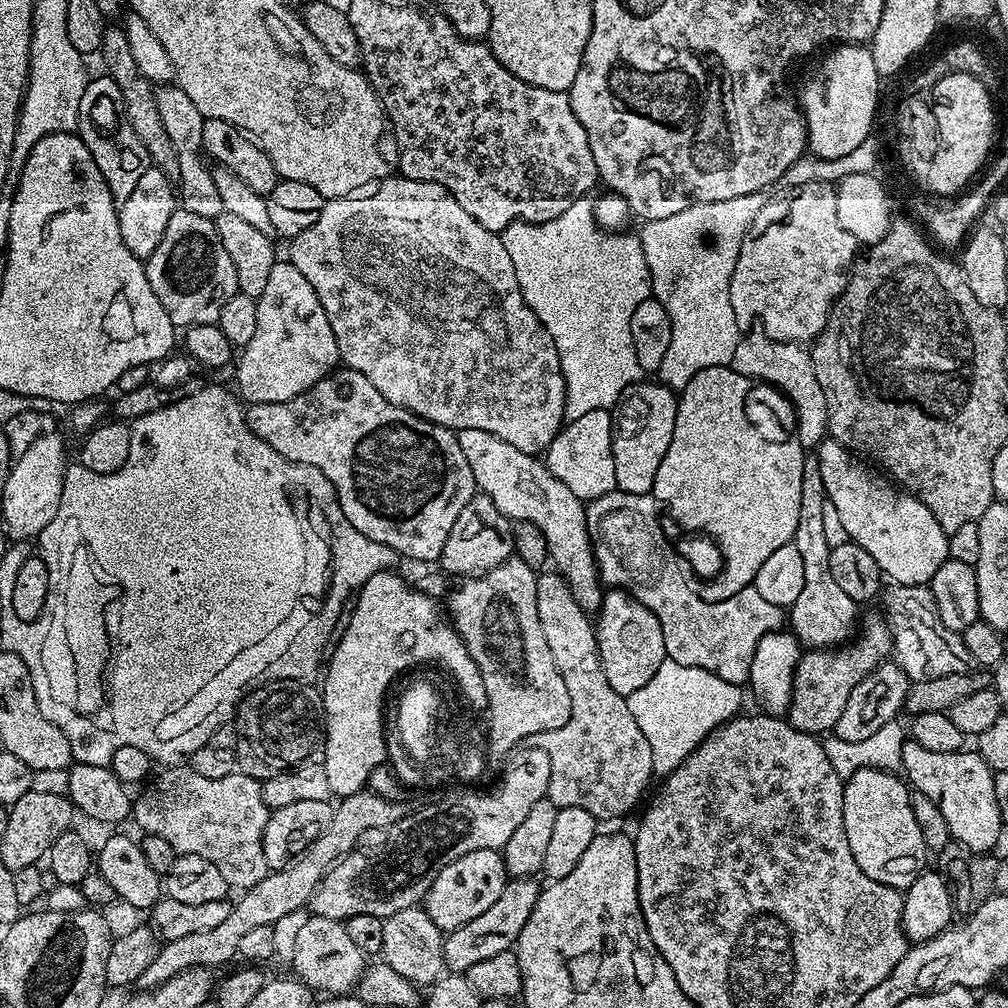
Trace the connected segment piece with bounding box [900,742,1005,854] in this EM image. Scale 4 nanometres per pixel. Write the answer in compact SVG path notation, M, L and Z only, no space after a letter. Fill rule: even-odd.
M908 742L904 745L900 762L907 783L915 791L926 794L926 798L942 810L942 818L946 818L952 840L968 848L964 850L969 853L988 854L999 842L1000 831L1005 825L994 799L994 772L976 750L968 751L934 754L934 750Z

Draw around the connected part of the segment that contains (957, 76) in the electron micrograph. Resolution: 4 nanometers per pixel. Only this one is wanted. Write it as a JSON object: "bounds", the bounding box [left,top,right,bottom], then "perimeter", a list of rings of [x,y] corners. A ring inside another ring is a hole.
{"bounds":[932,73,996,198],"perimeter":[[[950,73],[933,89],[936,92],[936,117],[940,119],[940,132],[944,132],[944,152],[940,152],[936,164],[932,164],[932,194],[952,198],[977,179],[976,171],[981,167],[980,172],[989,159],[992,131],[996,128],[996,116],[992,113],[994,96],[982,82],[966,73]]]}

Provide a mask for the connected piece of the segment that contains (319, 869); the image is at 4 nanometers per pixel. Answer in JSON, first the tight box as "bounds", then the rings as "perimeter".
{"bounds":[135,790,406,990],"perimeter":[[[361,790],[343,797],[339,801],[340,805],[338,803],[335,805],[327,830],[291,864],[269,871],[268,876],[262,878],[253,888],[247,889],[241,895],[244,897],[232,904],[230,914],[218,926],[211,927],[210,930],[186,934],[185,937],[177,940],[167,941],[154,958],[154,962],[150,962],[146,970],[142,970],[135,987],[140,990],[157,988],[162,982],[174,978],[188,968],[219,969],[219,964],[228,964],[232,959],[237,959],[242,946],[242,938],[248,931],[255,930],[257,926],[272,925],[285,914],[304,908],[316,887],[319,886],[320,879],[328,873],[329,868],[336,861],[357,847],[359,835],[364,830],[375,827],[389,829],[406,815],[406,808],[402,805],[391,804],[386,797],[368,791]]]}

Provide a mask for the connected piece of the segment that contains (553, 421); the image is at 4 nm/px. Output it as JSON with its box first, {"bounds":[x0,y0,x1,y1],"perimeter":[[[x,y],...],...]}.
{"bounds":[286,174,566,454],"perimeter":[[[389,174],[363,194],[329,199],[317,220],[307,230],[302,230],[302,234],[291,237],[289,244],[292,245],[288,248],[286,260],[314,288],[337,339],[339,359],[347,367],[358,370],[358,374],[366,374],[374,390],[378,390],[378,394],[382,394],[386,402],[404,408],[415,416],[421,416],[431,424],[451,428],[457,433],[462,430],[484,430],[502,438],[502,442],[510,442],[510,446],[518,446],[518,450],[523,452],[540,454],[550,446],[566,418],[564,375],[560,373],[560,359],[554,342],[534,310],[530,310],[530,306],[522,298],[518,274],[514,274],[514,262],[510,262],[510,254],[506,254],[506,246],[500,241],[499,235],[474,222],[474,218],[470,218],[470,214],[466,214],[466,210],[462,210],[462,206],[458,206],[455,198],[442,186],[434,182],[411,180],[399,174]]]}

